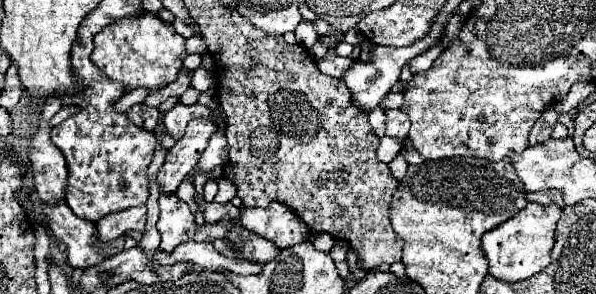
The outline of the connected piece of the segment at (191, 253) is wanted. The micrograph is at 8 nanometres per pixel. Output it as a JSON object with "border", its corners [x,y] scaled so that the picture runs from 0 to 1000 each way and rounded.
{"border":[[[329,820],[305,827],[285,867],[272,861],[272,854],[258,854],[255,881],[265,901],[292,901],[299,888],[319,888],[346,922],[386,922],[386,929],[399,929],[399,935],[416,935],[416,929],[436,935],[440,908],[443,908],[440,895],[426,895],[426,888],[413,888],[413,881],[383,881],[383,874],[369,867],[356,827],[329,827]]]}

